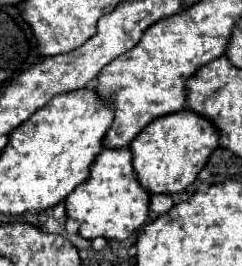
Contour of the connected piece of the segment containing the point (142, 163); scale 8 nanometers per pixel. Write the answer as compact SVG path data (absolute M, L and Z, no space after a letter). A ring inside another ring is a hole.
M180 110L162 118L156 118L154 122L150 122L150 126L146 126L130 144L132 150L132 158L134 158L134 170L138 172L138 180L142 186L146 186L146 190L150 194L162 192L162 194L174 194L174 192L182 192L186 190L198 176L198 172L206 166L210 154L220 146L220 132L216 128L214 122L206 120L204 116L192 112L192 110Z

